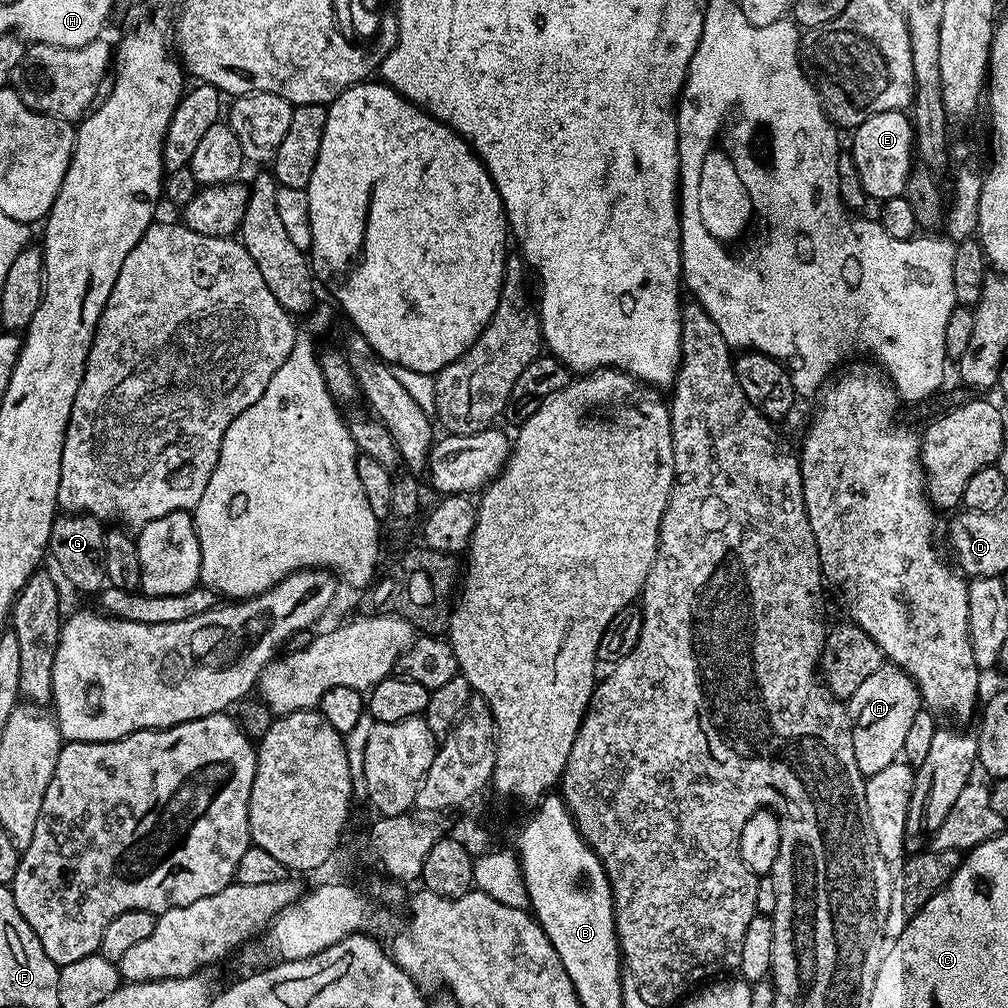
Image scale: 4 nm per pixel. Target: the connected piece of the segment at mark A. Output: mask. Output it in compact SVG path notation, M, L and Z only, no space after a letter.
M883 663L870 678L846 701L848 719L852 721L854 762L865 778L878 774L885 766L901 759L906 746L906 734L914 722L914 714L922 711L920 692L916 683L896 664Z

